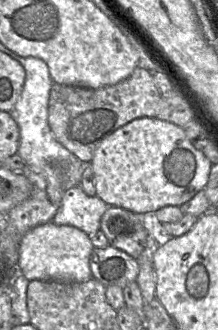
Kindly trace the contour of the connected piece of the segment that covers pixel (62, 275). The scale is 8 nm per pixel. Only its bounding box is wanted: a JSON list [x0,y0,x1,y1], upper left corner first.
[19,221,94,282]

